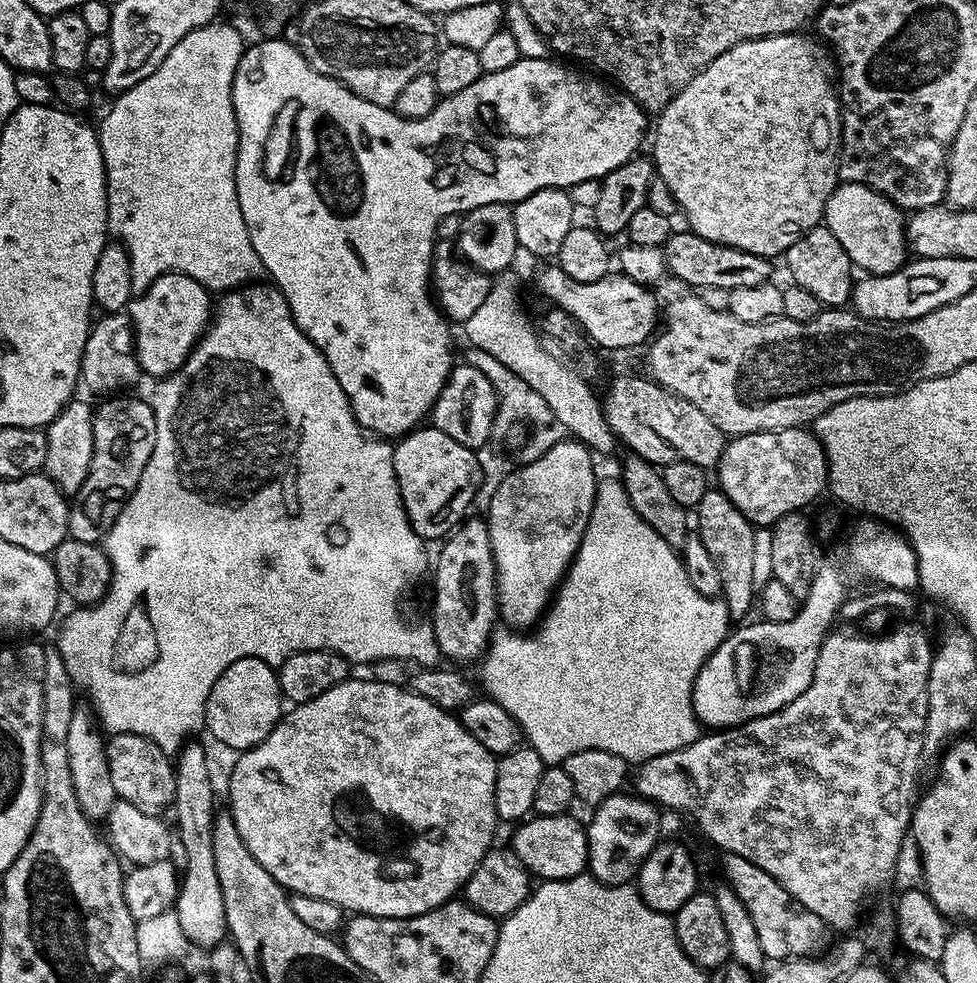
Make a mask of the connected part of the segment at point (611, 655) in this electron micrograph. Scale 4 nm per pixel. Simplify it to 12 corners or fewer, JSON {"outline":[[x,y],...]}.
{"outline":[[599,481],[536,630],[478,684],[545,765],[639,766],[702,734],[730,631]]}

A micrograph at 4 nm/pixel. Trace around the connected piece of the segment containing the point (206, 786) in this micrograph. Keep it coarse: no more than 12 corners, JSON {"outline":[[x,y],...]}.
{"outline":[[208,756],[174,760],[175,835],[186,849],[174,910],[189,945],[228,936],[214,867]]}

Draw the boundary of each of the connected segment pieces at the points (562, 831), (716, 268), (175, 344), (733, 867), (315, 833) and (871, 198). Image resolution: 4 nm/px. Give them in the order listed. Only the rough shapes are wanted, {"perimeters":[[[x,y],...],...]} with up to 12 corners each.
{"perimeters":[[[575,815],[525,819],[510,851],[537,881],[588,866]],[[673,231],[664,261],[689,289],[762,286],[773,261]],[[181,272],[128,305],[141,373],[177,372],[214,300]],[[731,854],[742,898],[769,961],[812,958],[826,925],[762,866]],[[343,680],[235,758],[246,850],[348,914],[447,904],[497,757]],[[837,183],[823,227],[857,269],[906,263],[906,216],[865,184]]]}

